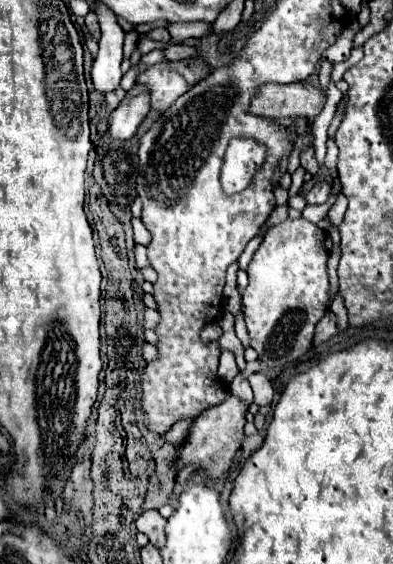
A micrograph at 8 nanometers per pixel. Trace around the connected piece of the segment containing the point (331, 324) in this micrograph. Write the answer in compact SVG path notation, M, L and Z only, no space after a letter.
M328 311L316 325L316 333L314 333L314 345L320 345L324 341L328 341L332 335L336 335L336 317L332 311Z

